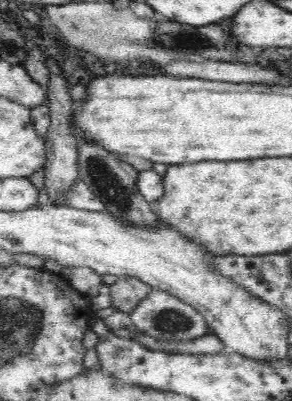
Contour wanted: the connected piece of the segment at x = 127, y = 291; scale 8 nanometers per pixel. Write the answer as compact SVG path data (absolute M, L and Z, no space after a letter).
M127 276L119 277L106 290L111 295L111 301L113 302L110 305L113 309L131 315L133 310L147 298L153 288L139 278Z

